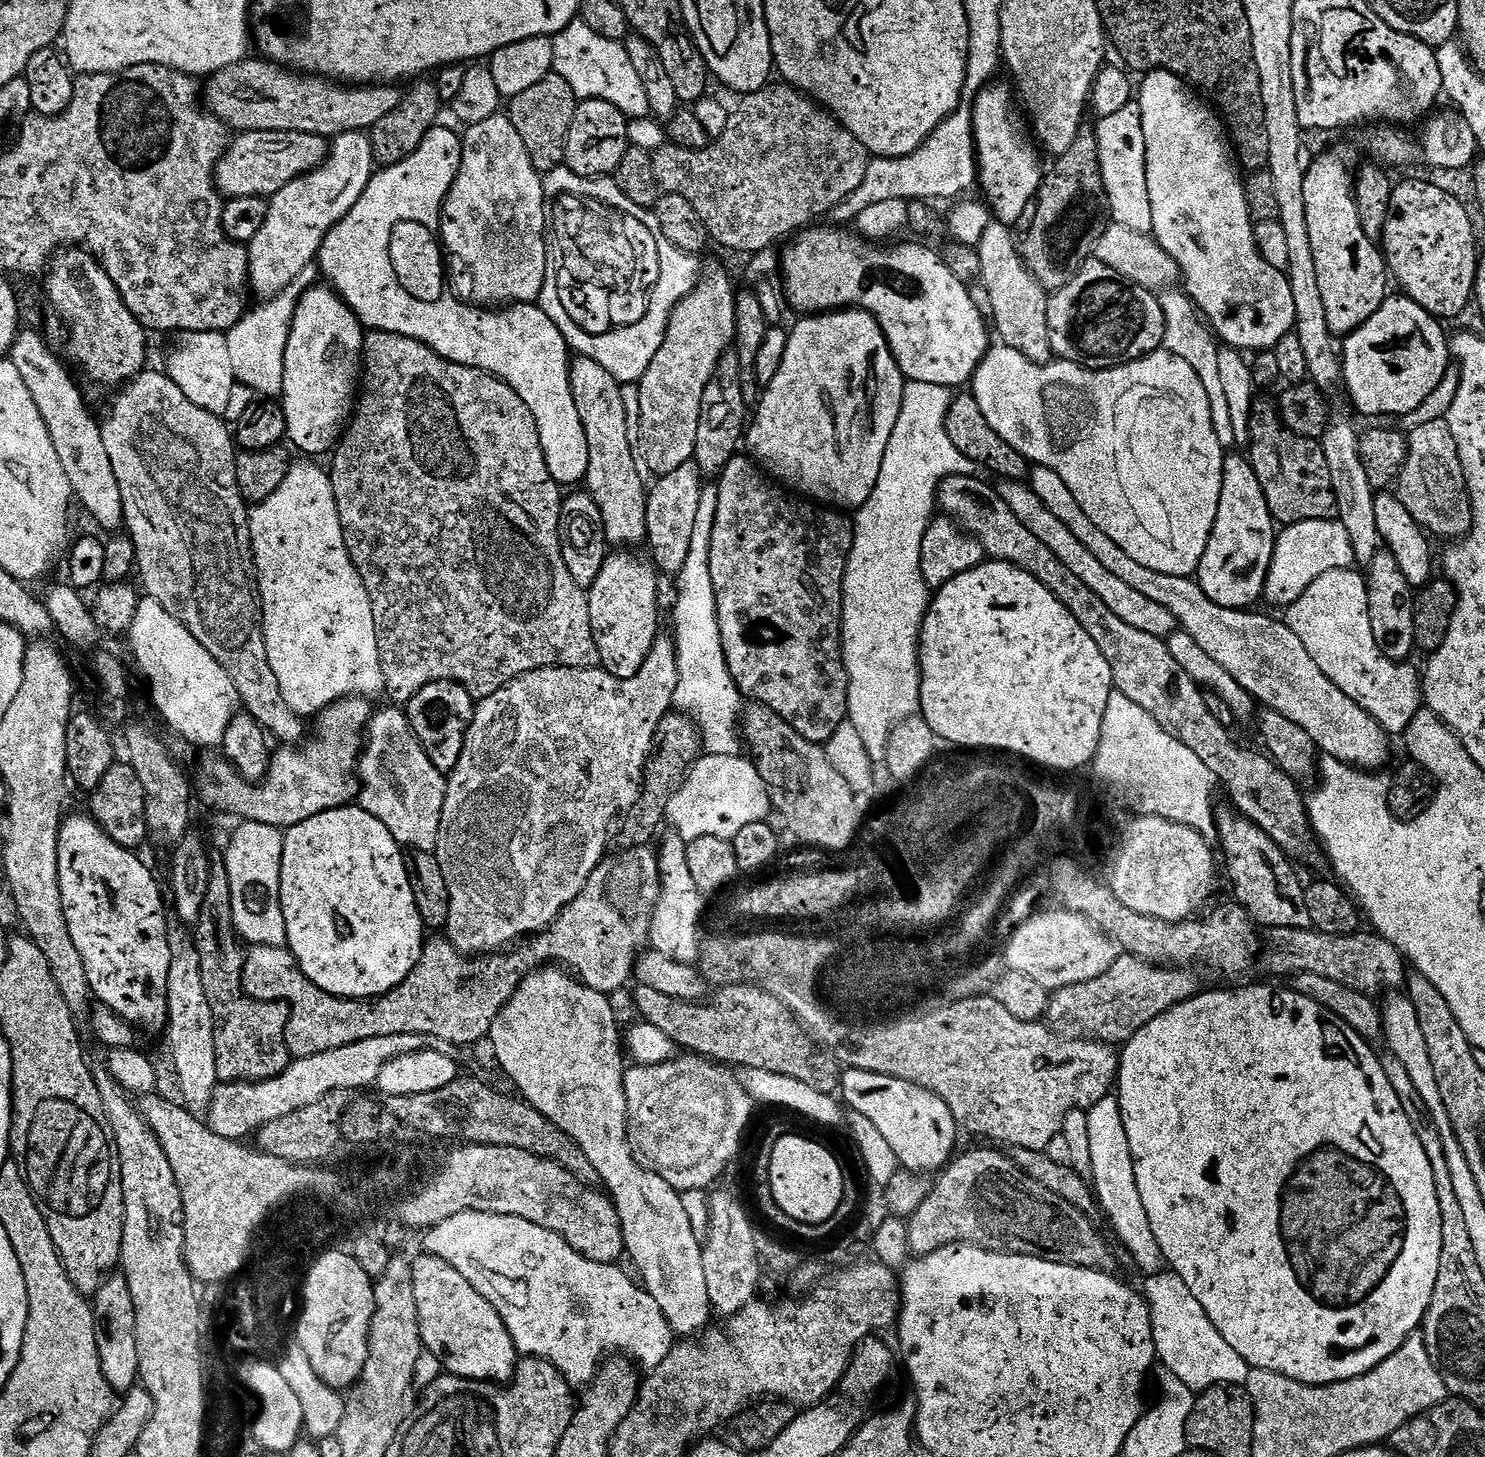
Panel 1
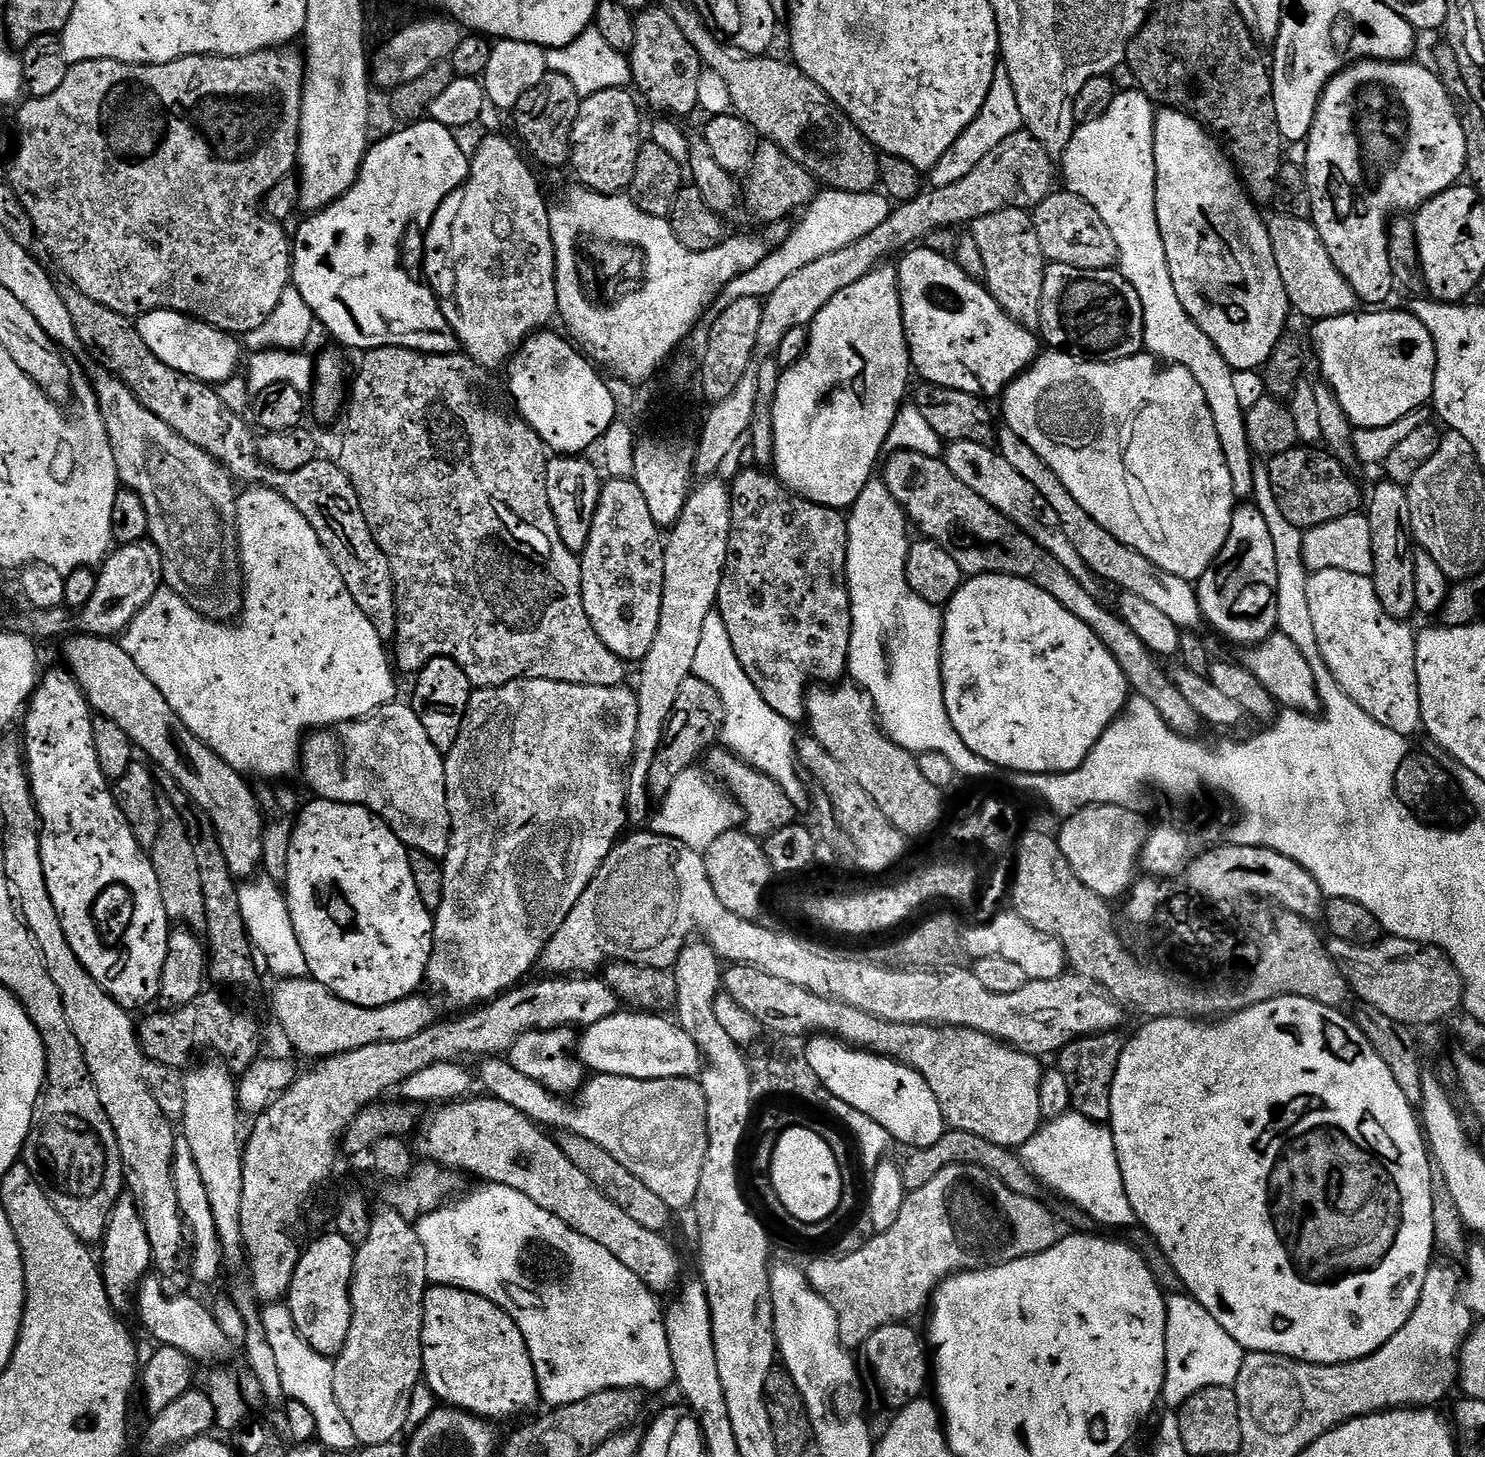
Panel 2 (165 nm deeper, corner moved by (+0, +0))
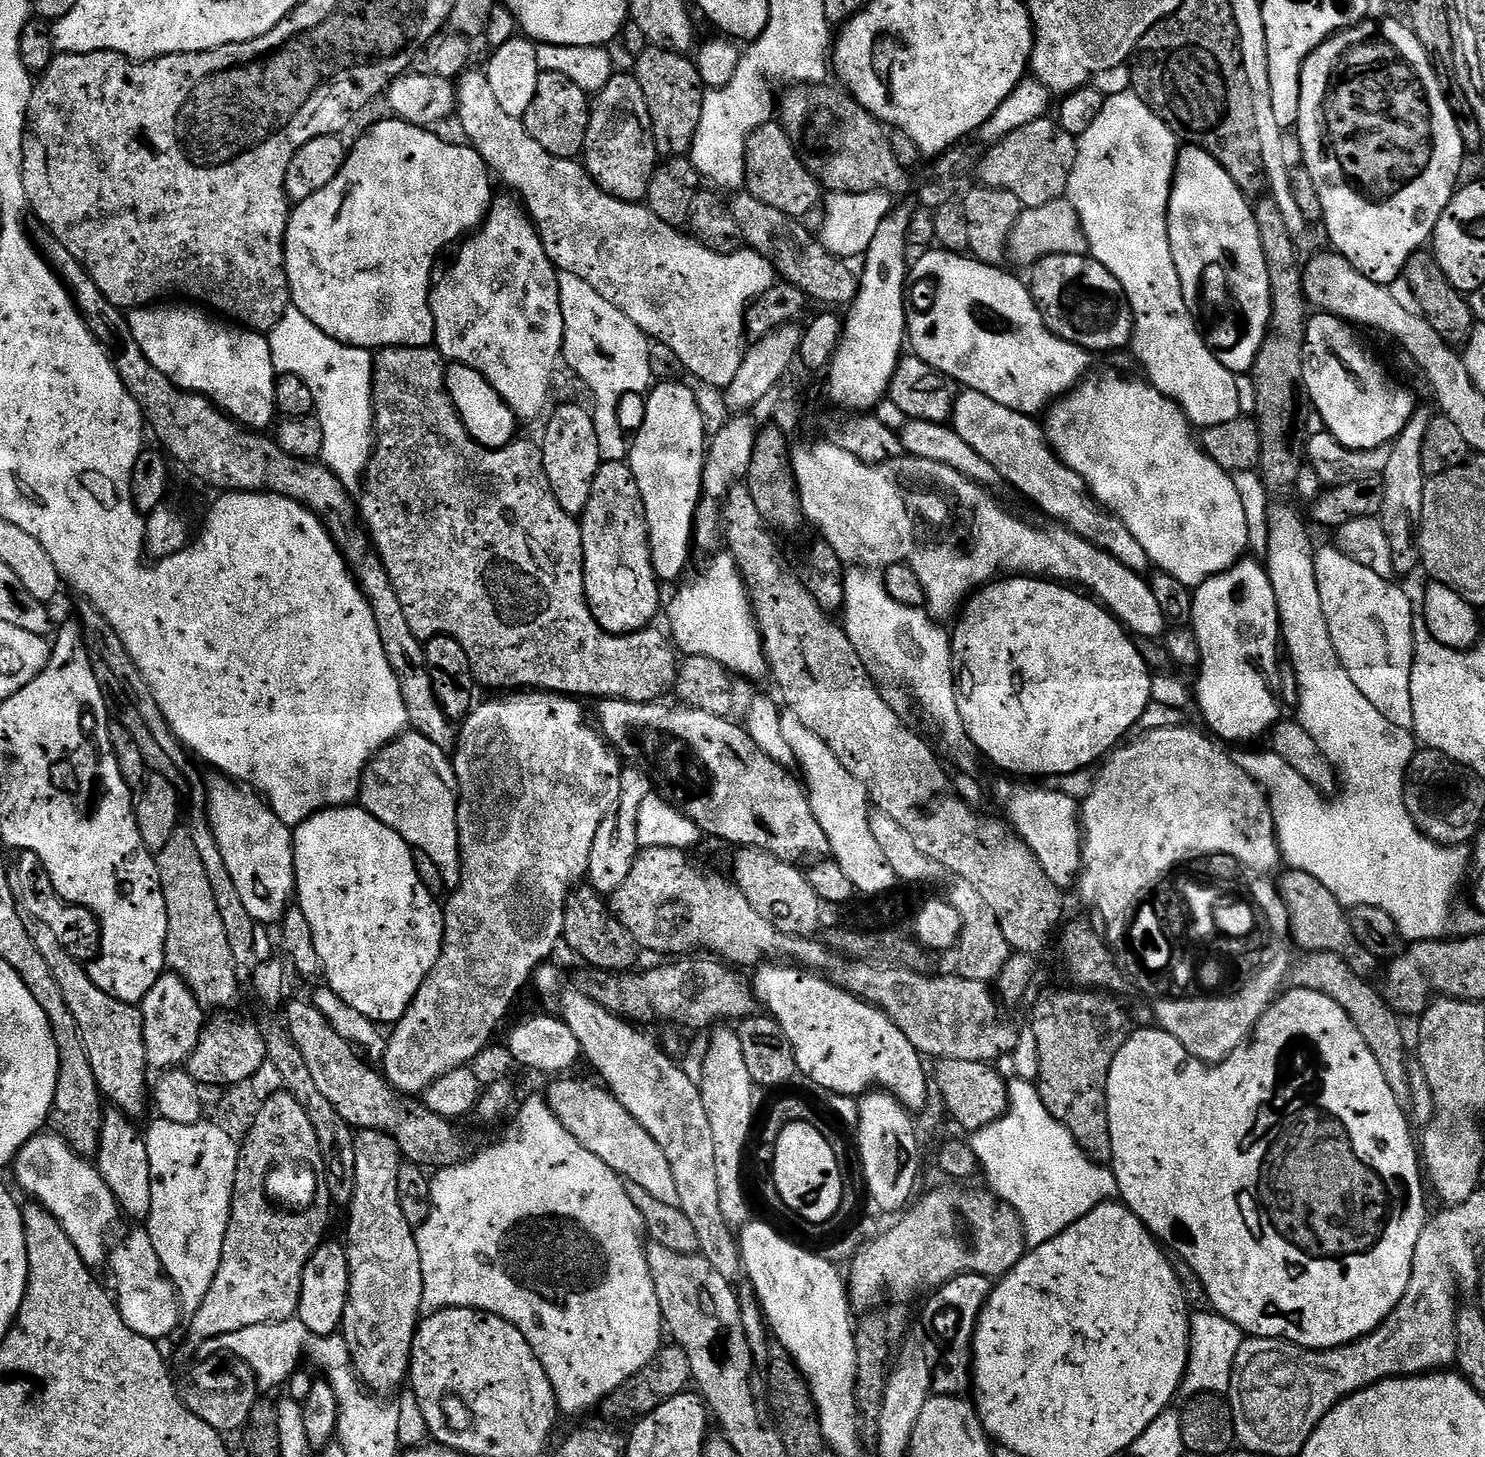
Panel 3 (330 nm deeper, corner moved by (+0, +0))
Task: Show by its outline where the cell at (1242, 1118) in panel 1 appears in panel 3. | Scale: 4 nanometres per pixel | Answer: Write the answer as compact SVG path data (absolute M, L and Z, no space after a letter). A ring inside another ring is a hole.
M1292 988L1285 991L1279 998L1273 1000L1272 1005L1265 1010L1263 1018L1256 1023L1255 1030L1245 1044L1238 1050L1234 1050L1234 1054L1227 1056L1221 1064L1211 1066L1194 1058L1188 1053L1186 1046L1182 1046L1182 1042L1178 1042L1178 1038L1174 1038L1163 1028L1159 1026L1141 1027L1128 1037L1126 1046L1122 1046L1122 1050L1118 1050L1118 1058L1114 1058L1114 1066L1110 1066L1110 1078L1106 1082L1106 1098L1108 1099L1108 1117L1110 1118L1110 1142L1112 1143L1110 1167L1118 1182L1119 1199L1127 1204L1130 1211L1147 1226L1149 1232L1165 1249L1171 1250L1173 1248L1188 1263L1189 1270L1200 1279L1201 1286L1210 1296L1213 1304L1211 1307L1216 1315L1225 1316L1227 1320L1234 1322L1241 1332L1249 1337L1261 1336L1271 1340L1285 1340L1298 1345L1299 1348L1326 1350L1327 1348L1340 1348L1344 1344L1353 1344L1355 1340L1369 1336L1396 1309L1398 1302L1402 1302L1402 1298L1406 1294L1406 1286L1410 1286L1410 1274L1414 1266L1414 1250L1418 1246L1418 1238L1426 1223L1426 1215L1424 1216L1424 1188L1426 1189L1426 1184L1422 1179L1422 1160L1418 1155L1417 1141L1416 1144L1412 1141L1413 1125L1406 1115L1405 1105L1400 1104L1398 1098L1394 1098L1394 1090L1390 1090L1390 1085L1386 1083L1386 1074L1382 1074L1381 1068L1378 1067L1378 1058L1374 1058L1374 1054L1370 1054L1370 1046L1366 1046L1366 1038L1362 1038L1362 1034L1358 1034L1358 1026L1354 1026L1350 1014L1346 1014L1346 1010L1342 1010L1342 1006L1338 1006L1338 1002L1334 1002L1334 998L1326 998L1326 994L1305 988Z

